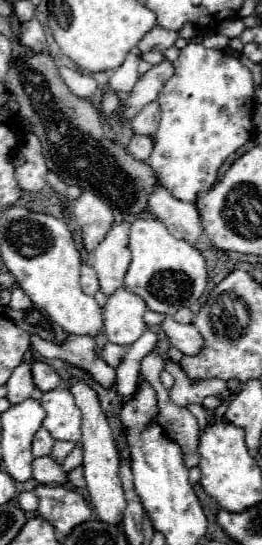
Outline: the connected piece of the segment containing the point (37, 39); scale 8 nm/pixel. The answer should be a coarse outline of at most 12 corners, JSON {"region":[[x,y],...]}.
{"region":[[38,19],[22,23],[20,41],[32,51],[46,51],[44,29]]}

